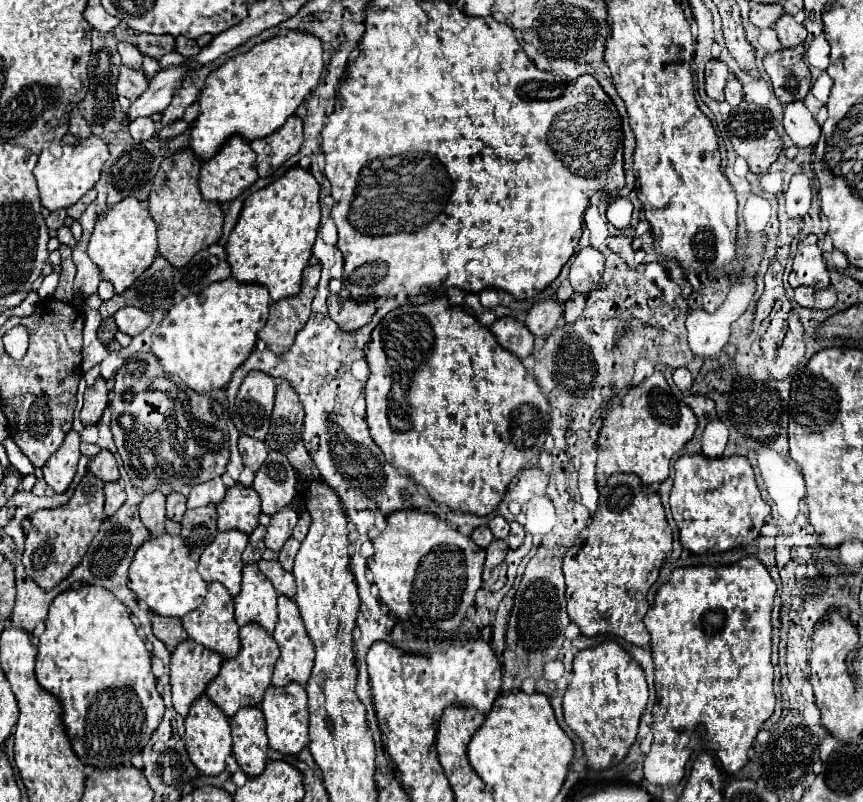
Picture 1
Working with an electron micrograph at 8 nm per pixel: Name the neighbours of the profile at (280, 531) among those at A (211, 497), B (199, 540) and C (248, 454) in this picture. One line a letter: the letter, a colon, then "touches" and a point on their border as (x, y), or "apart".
A: apart
B: apart
C: apart

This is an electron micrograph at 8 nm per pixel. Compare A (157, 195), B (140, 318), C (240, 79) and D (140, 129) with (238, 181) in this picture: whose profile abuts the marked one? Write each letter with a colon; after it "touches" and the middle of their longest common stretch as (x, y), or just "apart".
A: touches (200, 189)
B: apart
C: touches (224, 143)
D: apart

